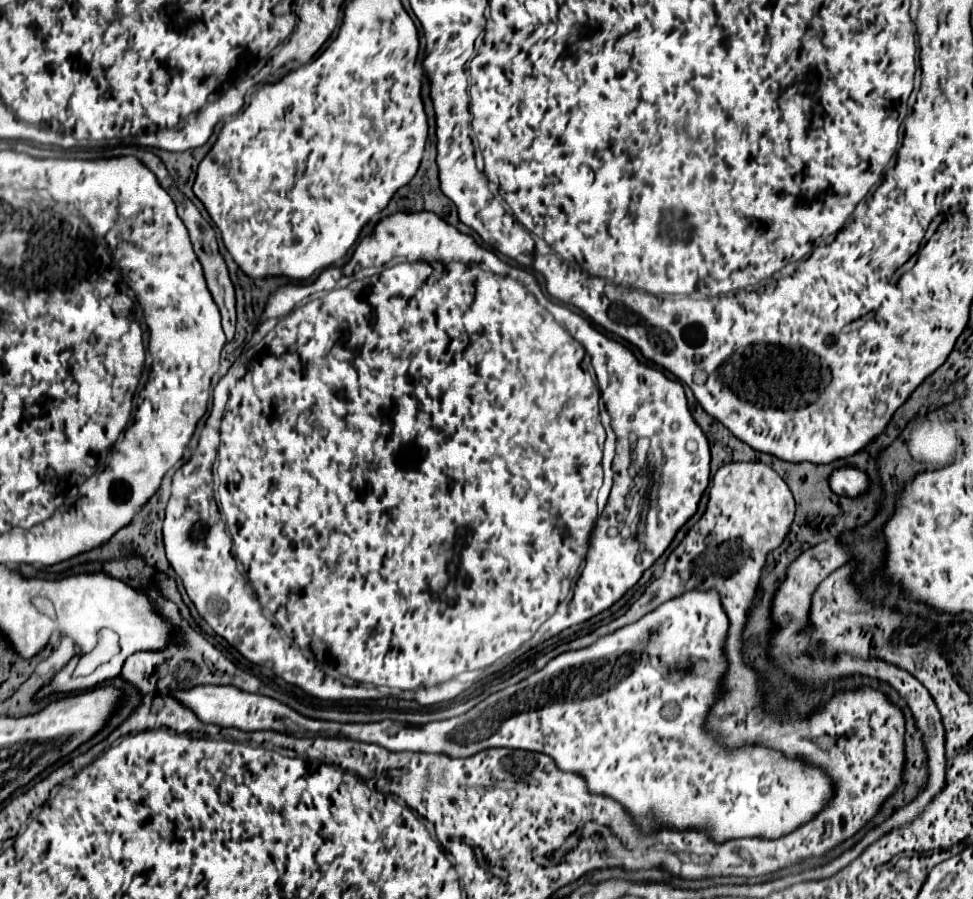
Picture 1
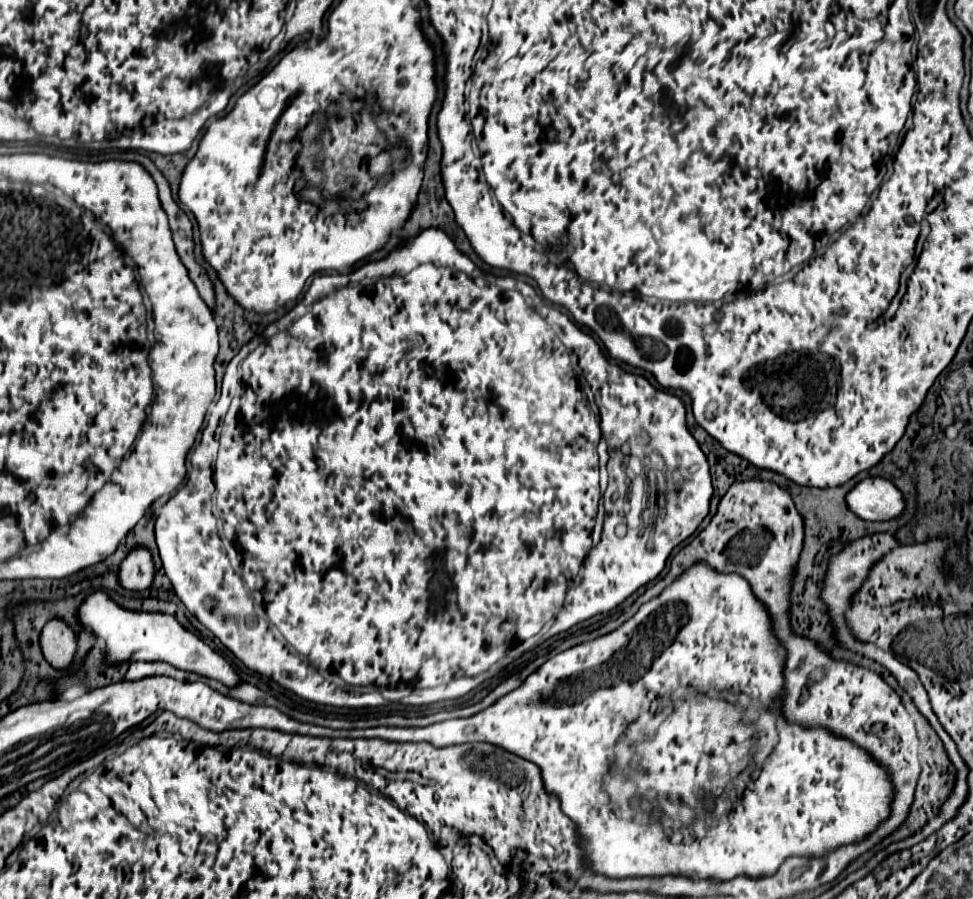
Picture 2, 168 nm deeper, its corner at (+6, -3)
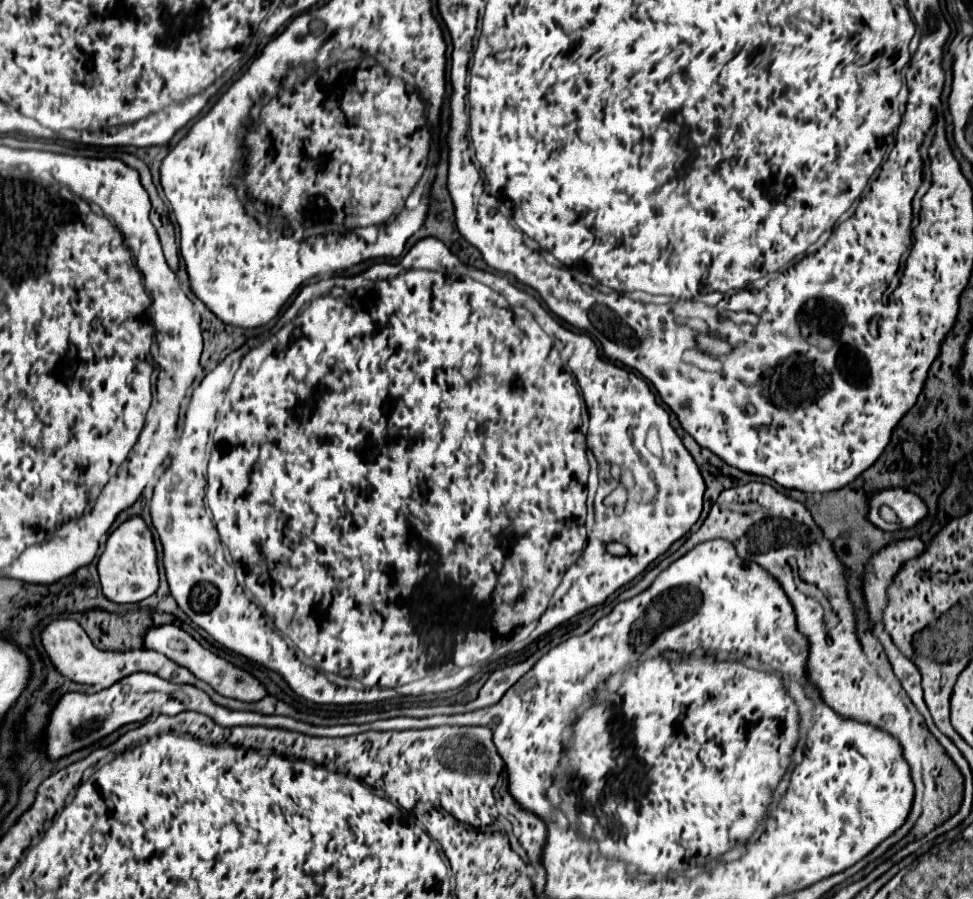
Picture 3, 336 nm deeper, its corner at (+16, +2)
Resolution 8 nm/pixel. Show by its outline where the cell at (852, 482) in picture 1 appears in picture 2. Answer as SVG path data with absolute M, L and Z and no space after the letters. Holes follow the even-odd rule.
M868 477L858 483L846 495L846 503L864 521L898 519L906 509L902 491L882 477Z

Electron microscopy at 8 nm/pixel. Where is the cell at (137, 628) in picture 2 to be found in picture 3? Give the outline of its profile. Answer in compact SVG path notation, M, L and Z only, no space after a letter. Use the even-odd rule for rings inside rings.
M160 624L160 626L150 626L146 628L144 636L144 648L146 650L156 650L168 658L172 658L176 664L188 668L196 678L208 682L218 694L224 694L228 698L236 698L236 700L244 700L244 702L256 702L260 698L266 696L264 686L246 670L232 666L230 662L226 662L224 658L212 654L210 650L206 650L204 646L200 646L188 632L184 632L182 628L174 626L174 624Z

